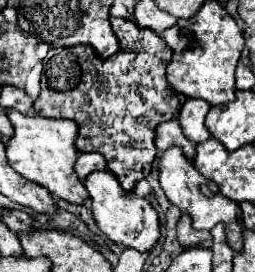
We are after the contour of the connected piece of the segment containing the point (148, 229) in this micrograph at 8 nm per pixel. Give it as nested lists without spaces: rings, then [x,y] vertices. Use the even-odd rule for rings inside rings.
[[[79,152],[73,168],[75,168],[79,180],[85,180],[85,188],[93,202],[93,206],[91,206],[93,218],[95,218],[95,224],[99,226],[99,230],[103,234],[107,234],[115,244],[123,244],[127,248],[147,252],[159,238],[159,218],[157,218],[157,212],[153,210],[153,206],[145,198],[137,198],[133,192],[125,192],[119,186],[117,176],[107,170],[105,158],[101,154]]]

